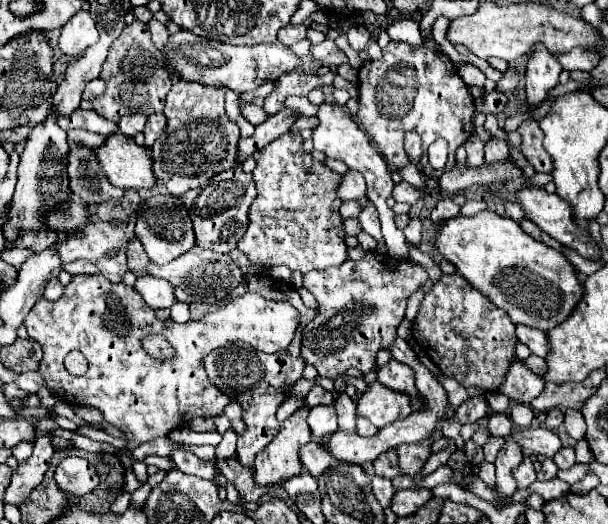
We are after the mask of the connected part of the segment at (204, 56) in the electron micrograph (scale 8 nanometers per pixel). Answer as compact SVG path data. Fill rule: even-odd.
M180 30L170 36L168 50L164 52L170 72L178 72L180 78L200 82L204 86L226 86L236 94L250 92L268 80L276 80L284 72L296 70L302 62L280 42L254 44L254 46L230 46L216 40L200 40L200 36Z

